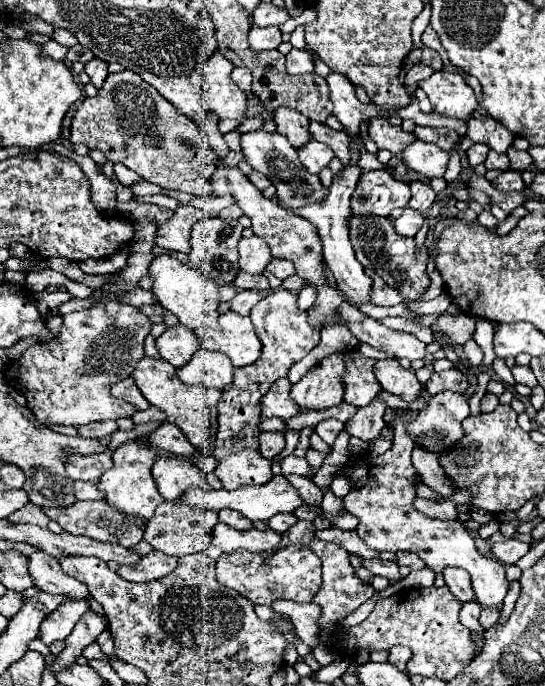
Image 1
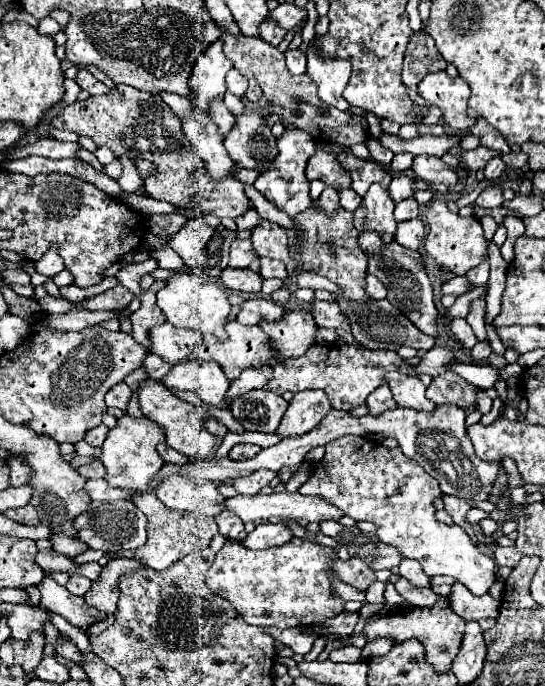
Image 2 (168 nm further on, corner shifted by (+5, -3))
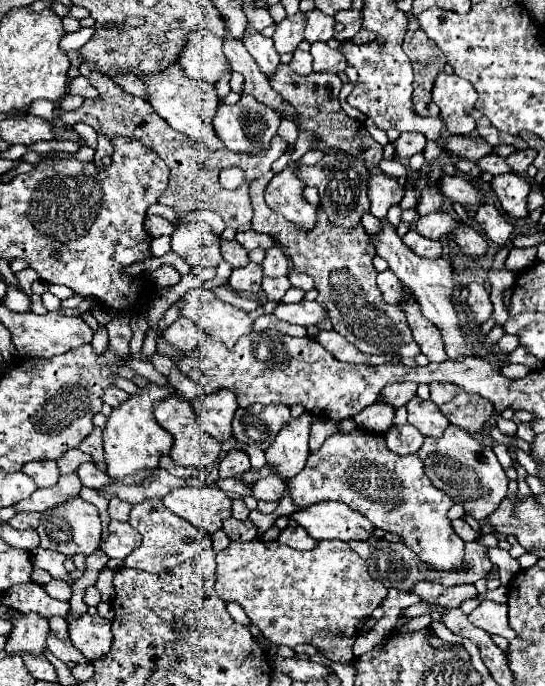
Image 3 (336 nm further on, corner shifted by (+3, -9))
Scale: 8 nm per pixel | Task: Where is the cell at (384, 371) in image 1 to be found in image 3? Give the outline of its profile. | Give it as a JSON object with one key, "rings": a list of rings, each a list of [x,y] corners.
{"rings":[[[416,395],[412,397],[412,401],[408,401],[406,409],[408,409],[408,423],[414,425],[422,435],[440,437],[444,429],[450,425],[450,421],[440,413],[436,403],[432,403],[430,399],[426,401]]]}

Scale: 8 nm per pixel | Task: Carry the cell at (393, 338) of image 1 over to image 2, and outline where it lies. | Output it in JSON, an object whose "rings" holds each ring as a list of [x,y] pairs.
{"rings":[[[314,299],[314,301],[308,305],[308,311],[314,315],[314,321],[316,321],[318,327],[350,331],[348,323],[346,323],[346,315],[340,313],[340,307],[338,307],[336,303],[328,303],[328,301],[318,301],[318,299]]]}

